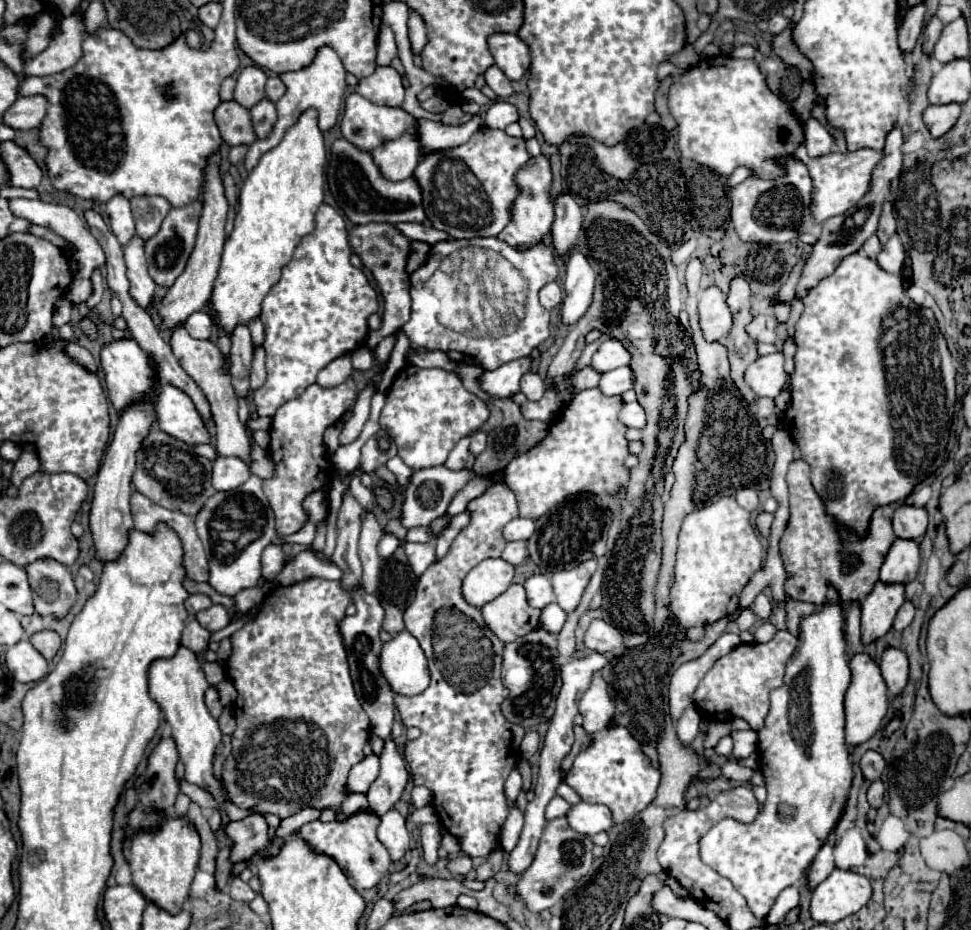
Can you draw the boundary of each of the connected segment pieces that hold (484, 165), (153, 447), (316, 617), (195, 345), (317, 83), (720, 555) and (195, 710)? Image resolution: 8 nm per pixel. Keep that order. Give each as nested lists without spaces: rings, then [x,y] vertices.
[[[486,127],[484,131],[478,129],[470,137],[470,141],[460,147],[420,155],[416,173],[412,177],[422,189],[422,207],[426,211],[426,219],[432,223],[434,229],[446,231],[452,239],[496,237],[506,227],[506,223],[510,223],[512,205],[520,191],[514,177],[522,167],[528,165],[528,161],[530,161],[530,153],[526,151],[524,139],[508,137],[504,131],[496,131],[490,127]]]
[[[152,427],[148,437],[142,441],[142,447],[138,451],[138,463],[132,477],[134,487],[146,495],[150,501],[158,503],[160,507],[166,507],[170,511],[182,511],[184,515],[196,515],[206,499],[214,495],[212,487],[212,461],[206,457],[196,455],[192,447],[186,443],[166,435],[160,427]]]
[[[310,577],[288,587],[274,587],[252,621],[236,631],[226,673],[238,691],[234,705],[236,731],[232,753],[226,757],[222,777],[228,797],[240,809],[272,813],[282,819],[298,813],[304,805],[338,811],[346,801],[348,771],[364,759],[364,745],[370,737],[368,715],[356,699],[348,673],[346,651],[338,633],[338,621],[346,615],[352,597],[338,581]]]
[[[180,325],[172,331],[170,337],[170,347],[174,357],[178,359],[180,367],[196,381],[196,385],[202,389],[202,393],[206,395],[210,409],[212,409],[212,419],[216,423],[216,451],[222,457],[238,457],[242,459],[246,465],[252,465],[252,441],[244,429],[244,425],[238,419],[238,411],[236,411],[236,395],[234,395],[234,385],[230,379],[230,355],[224,355],[220,351],[220,347],[212,341],[198,341],[192,339],[188,335],[188,331]]]
[[[322,45],[322,47],[316,51],[316,55],[314,55],[314,59],[312,59],[310,65],[306,65],[304,69],[300,69],[300,71],[296,71],[296,73],[282,73],[280,79],[282,79],[284,85],[286,85],[286,93],[284,93],[284,97],[276,103],[278,121],[276,121],[274,131],[270,133],[268,139],[264,139],[264,141],[254,141],[254,143],[248,147],[248,153],[246,153],[246,159],[244,159],[244,165],[246,165],[248,171],[252,171],[252,169],[256,167],[256,163],[260,161],[260,157],[262,157],[266,151],[270,151],[272,147],[276,147],[276,145],[282,141],[286,129],[296,123],[300,111],[304,111],[304,109],[308,109],[308,107],[318,109],[318,113],[320,113],[320,129],[322,129],[322,131],[328,131],[328,129],[336,123],[336,119],[338,119],[340,103],[342,103],[342,97],[344,97],[344,91],[346,91],[346,69],[344,69],[344,65],[342,65],[342,59],[336,55],[336,51],[334,51],[330,45]]]
[[[722,497],[710,507],[696,509],[682,521],[678,535],[678,555],[676,555],[676,579],[670,591],[670,603],[666,605],[678,619],[678,623],[688,629],[696,625],[710,625],[722,617],[730,617],[738,609],[738,595],[752,575],[762,567],[762,545],[750,523],[750,513],[742,509],[734,497]]]
[[[180,645],[174,657],[154,659],[154,663],[150,663],[148,667],[148,687],[150,697],[160,705],[166,721],[172,727],[172,739],[176,741],[180,761],[186,767],[186,781],[200,785],[218,801],[224,801],[224,795],[220,793],[220,783],[212,777],[212,757],[216,745],[222,739],[222,731],[218,729],[218,721],[210,715],[204,703],[204,693],[210,685],[204,677],[204,669],[198,657],[188,647]]]

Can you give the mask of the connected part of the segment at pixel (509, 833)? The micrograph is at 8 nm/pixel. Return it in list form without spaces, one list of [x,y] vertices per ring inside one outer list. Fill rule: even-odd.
[[[514,805],[514,807],[510,809],[508,819],[506,819],[506,823],[504,823],[504,827],[502,827],[502,833],[500,833],[500,847],[502,847],[506,853],[510,853],[510,851],[516,847],[518,835],[520,835],[520,829],[522,829],[522,823],[524,823],[522,813],[520,813],[520,809]]]

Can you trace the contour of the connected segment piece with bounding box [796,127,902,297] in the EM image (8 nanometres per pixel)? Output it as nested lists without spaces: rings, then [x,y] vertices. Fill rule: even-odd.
[[[896,127],[890,131],[890,135],[886,137],[886,147],[884,147],[884,159],[878,163],[878,167],[874,169],[872,173],[872,185],[870,185],[870,191],[858,201],[856,207],[848,209],[846,213],[842,215],[836,215],[836,217],[830,217],[826,223],[822,223],[822,235],[820,239],[814,243],[814,251],[810,255],[810,259],[806,261],[804,265],[804,273],[802,273],[802,279],[796,287],[796,295],[798,297],[804,297],[806,291],[810,287],[814,287],[820,279],[828,277],[836,267],[838,263],[850,255],[850,253],[856,253],[864,241],[876,233],[878,229],[878,219],[880,219],[880,213],[882,213],[882,207],[886,203],[886,197],[888,197],[888,191],[890,191],[890,181],[894,177],[900,175],[900,169],[902,169],[902,151],[900,151],[900,145],[902,145],[902,131]]]

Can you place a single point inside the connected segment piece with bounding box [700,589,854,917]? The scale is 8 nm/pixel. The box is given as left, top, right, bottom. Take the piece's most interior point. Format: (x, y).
(803, 754)

